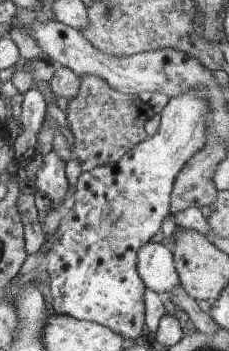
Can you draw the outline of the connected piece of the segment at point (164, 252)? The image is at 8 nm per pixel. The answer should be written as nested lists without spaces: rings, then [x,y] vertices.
[[[152,242],[143,245],[138,253],[138,274],[146,289],[169,298],[169,293],[180,283],[171,245]]]

